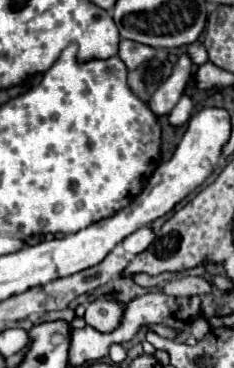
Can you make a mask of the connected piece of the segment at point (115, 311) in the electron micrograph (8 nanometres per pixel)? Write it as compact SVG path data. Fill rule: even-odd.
M95 299L87 305L85 323L101 333L111 333L121 325L125 305L117 299Z

